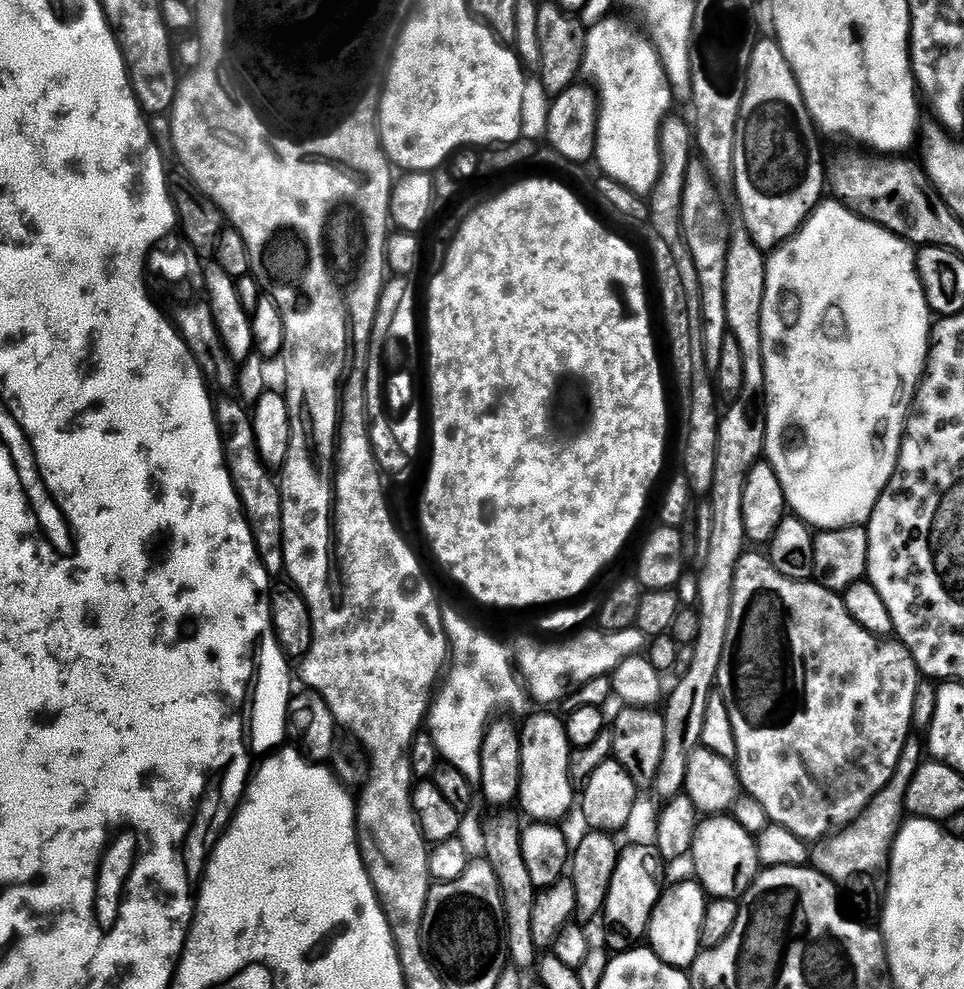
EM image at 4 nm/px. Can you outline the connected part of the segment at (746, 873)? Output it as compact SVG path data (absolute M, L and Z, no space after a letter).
M716 814L711 818L704 818L699 821L690 851L690 861L696 867L695 879L709 897L721 900L730 900L743 897L748 887L756 881L762 871L759 854L757 852L757 841L754 836L747 832L736 820L728 820L727 815Z

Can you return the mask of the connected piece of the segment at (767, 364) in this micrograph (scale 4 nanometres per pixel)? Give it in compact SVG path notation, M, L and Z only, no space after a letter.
M821 202L804 224L779 246L771 249L766 263L766 290L762 298L762 354L764 355L764 394L766 397L766 438L764 456L766 463L778 474L784 491L784 504L805 524L816 530L854 528L867 525L878 498L886 490L896 469L900 443L904 440L904 426L912 411L916 389L924 378L928 363L930 337L934 316L924 296L920 282L918 256L913 245L900 236L887 232L882 226L871 224L849 210L843 202Z

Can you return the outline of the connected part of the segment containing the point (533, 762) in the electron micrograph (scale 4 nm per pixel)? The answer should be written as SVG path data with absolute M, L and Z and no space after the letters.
M540 710L520 728L522 750L522 778L520 779L519 803L524 803L524 812L536 822L560 822L574 807L572 801L572 776L568 773L568 759L574 749L568 743L565 721L551 716L551 711Z

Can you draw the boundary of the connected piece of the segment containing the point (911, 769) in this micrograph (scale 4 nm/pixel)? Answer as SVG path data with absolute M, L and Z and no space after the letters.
M909 738L904 744L896 772L887 786L870 801L866 811L847 828L839 829L815 845L816 871L828 877L837 889L849 888L854 895L860 896L864 904L879 905L882 893L888 887L888 865L892 855L892 843L896 841L896 834L906 816L905 791L912 781L912 775L919 770L922 763L920 748L922 752L921 741L919 744L916 738Z

